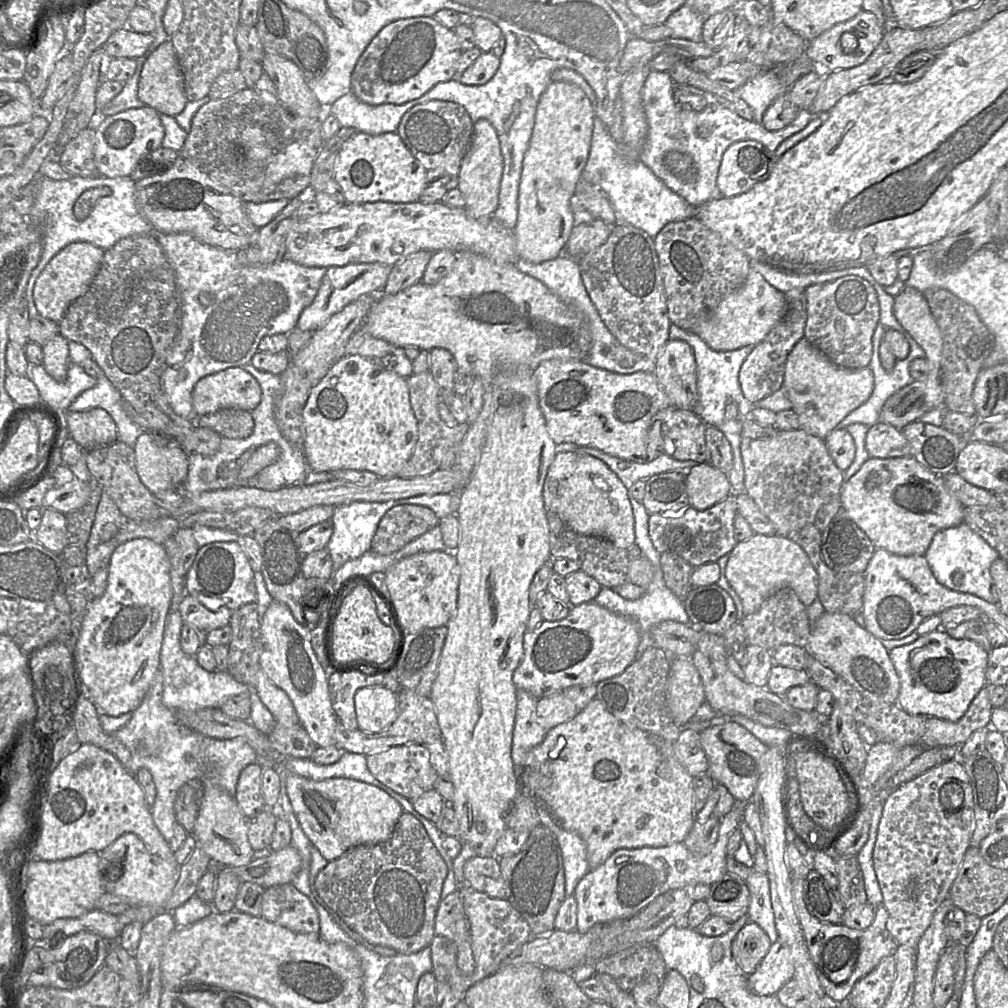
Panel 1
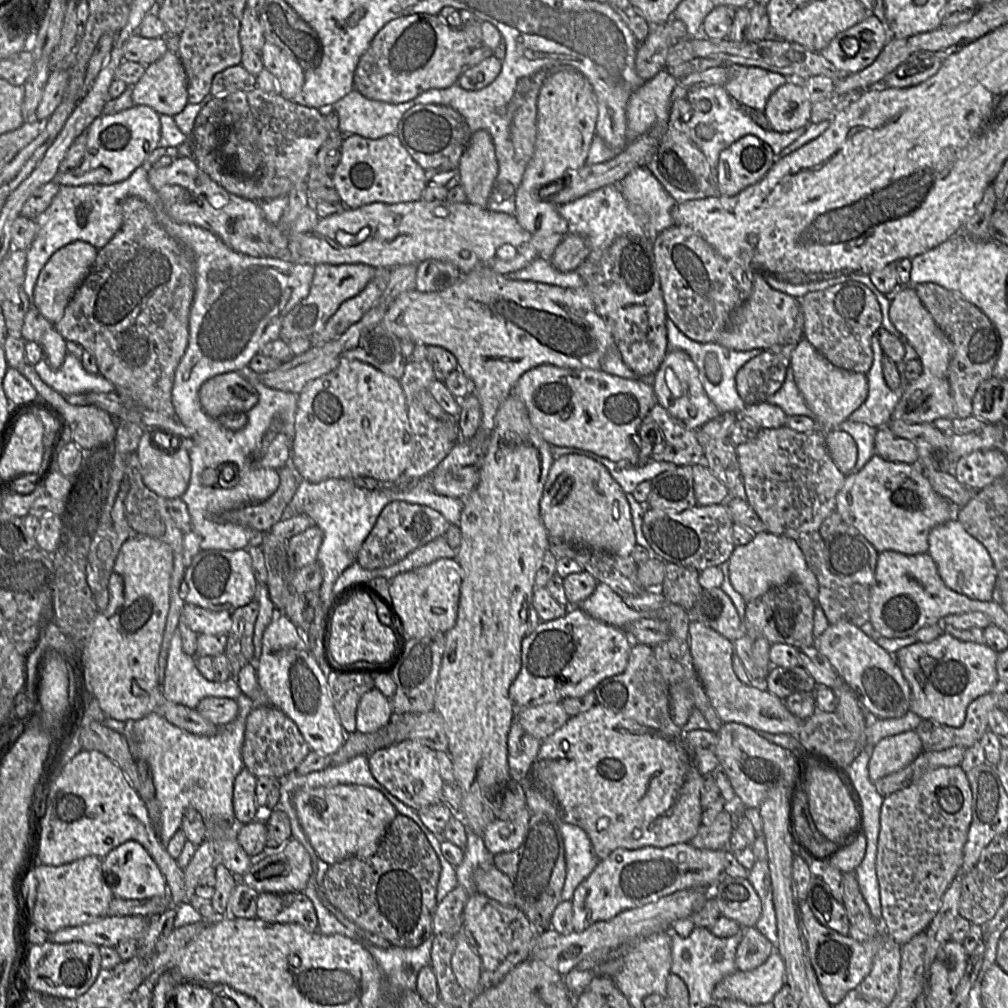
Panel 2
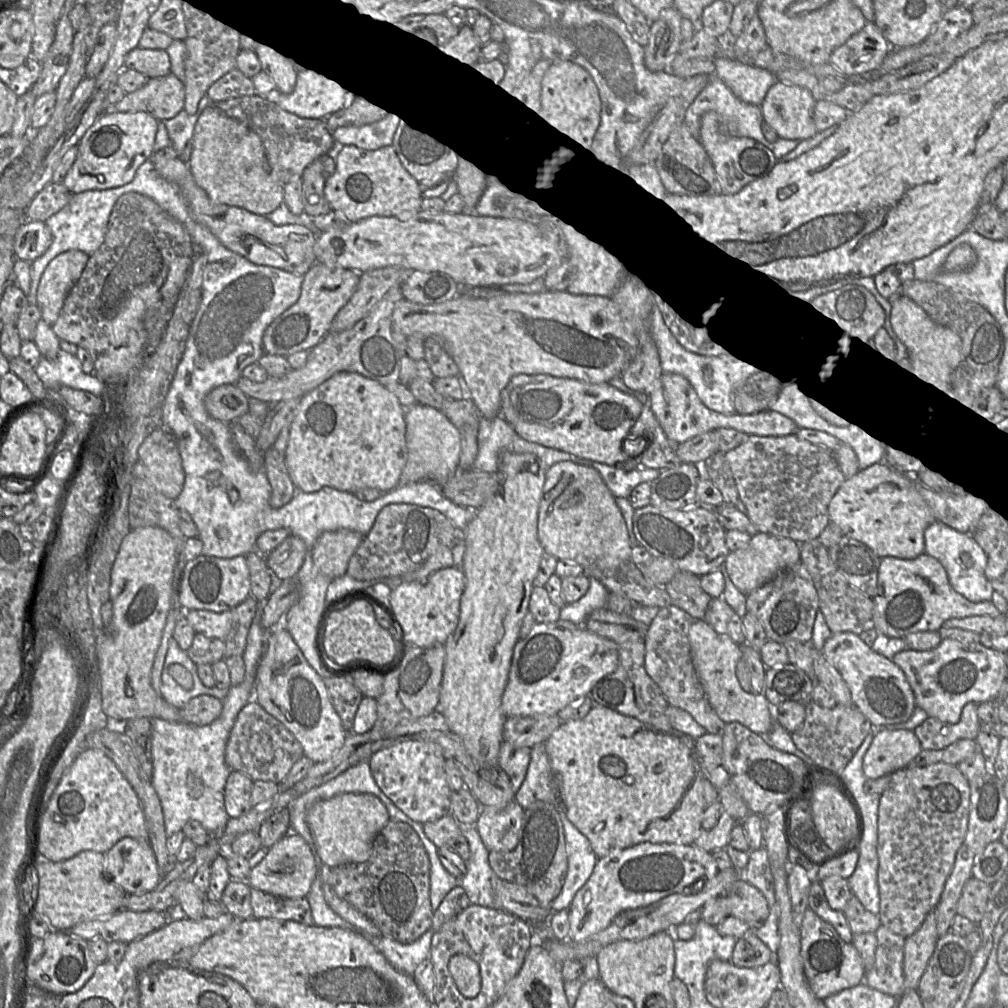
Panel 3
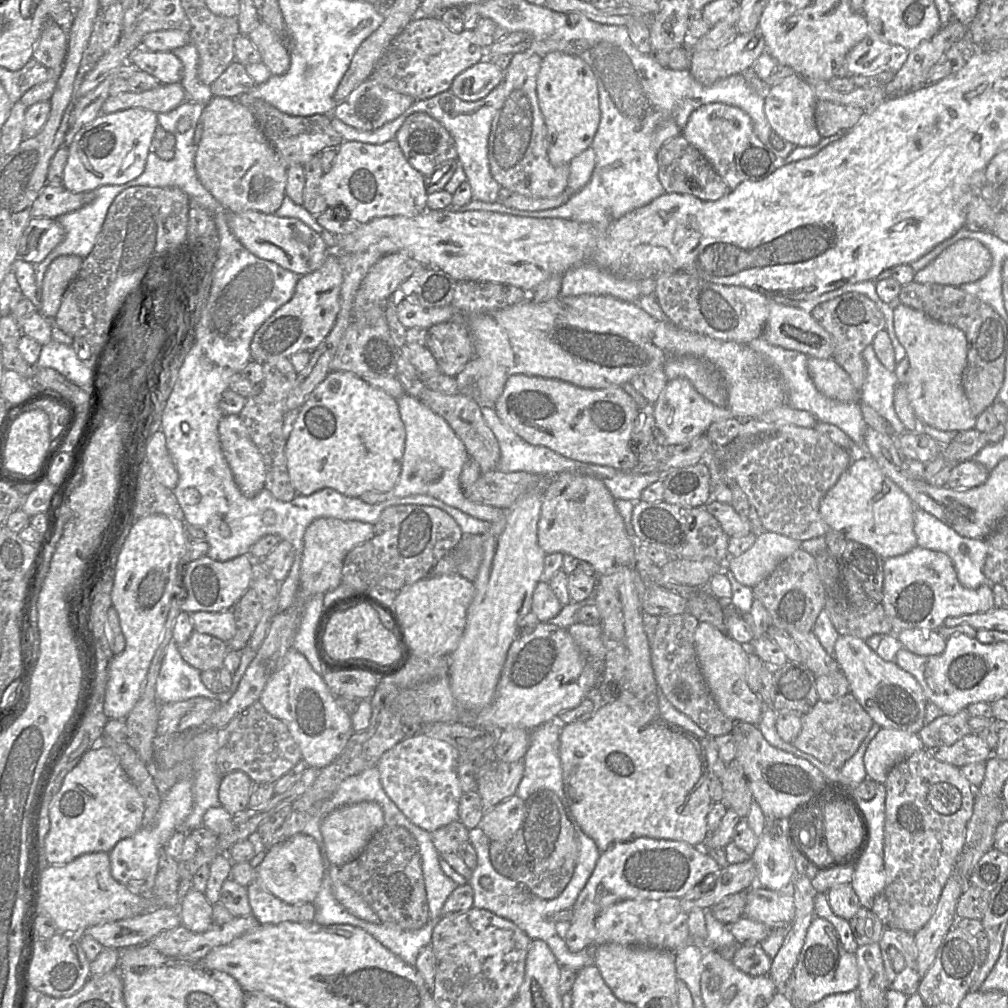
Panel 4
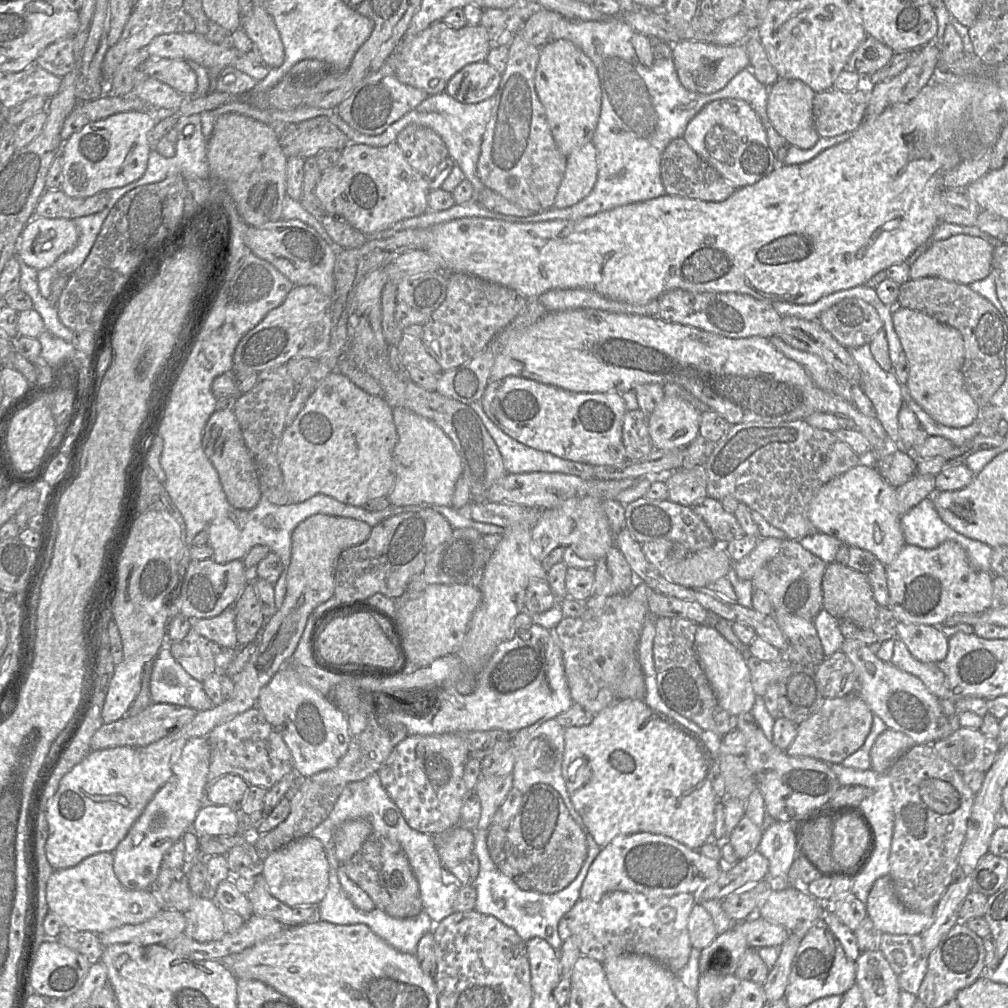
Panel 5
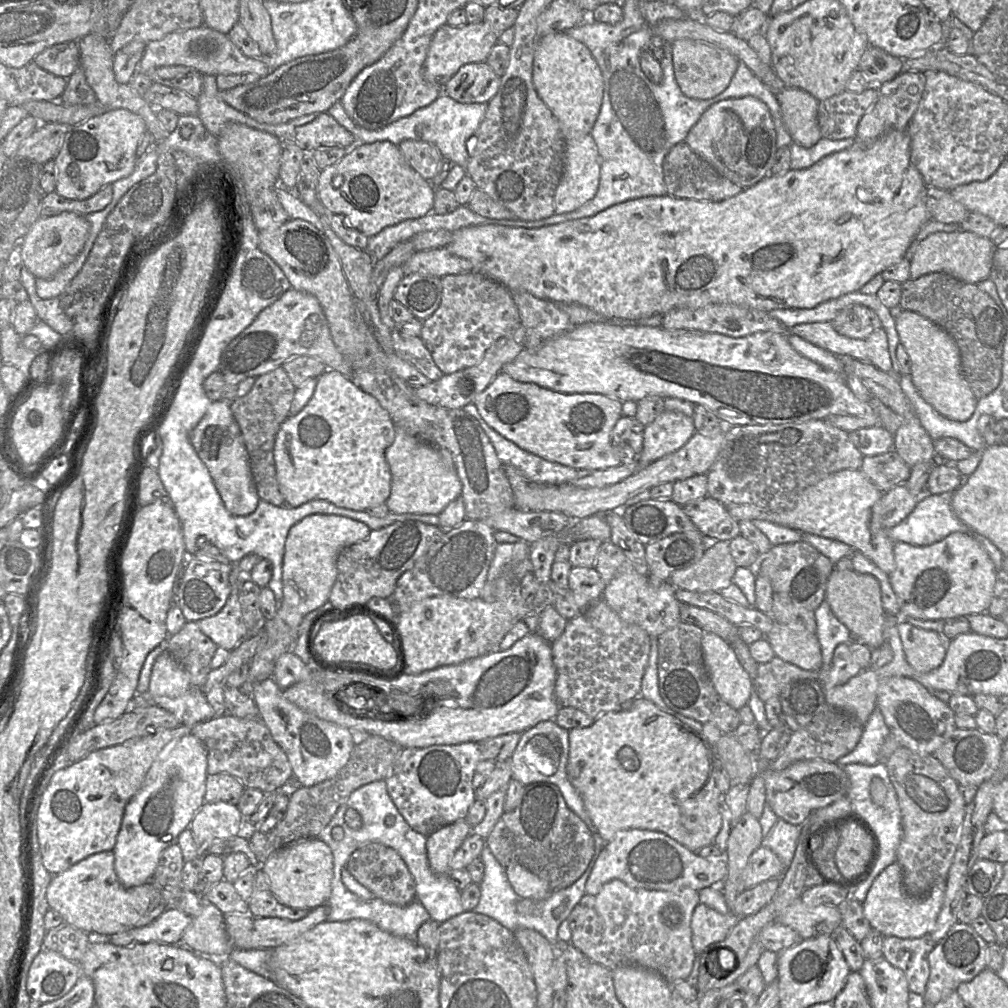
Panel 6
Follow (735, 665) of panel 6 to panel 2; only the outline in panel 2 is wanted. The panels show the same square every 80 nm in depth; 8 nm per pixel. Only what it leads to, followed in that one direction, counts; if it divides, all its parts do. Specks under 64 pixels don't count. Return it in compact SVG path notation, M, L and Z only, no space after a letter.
M697 620L689 622L688 633L693 667L711 706L723 723L736 722L755 731L784 733L797 737L806 719L793 715L785 707L783 700L766 690L765 685L757 687L740 681L732 667L732 641Z

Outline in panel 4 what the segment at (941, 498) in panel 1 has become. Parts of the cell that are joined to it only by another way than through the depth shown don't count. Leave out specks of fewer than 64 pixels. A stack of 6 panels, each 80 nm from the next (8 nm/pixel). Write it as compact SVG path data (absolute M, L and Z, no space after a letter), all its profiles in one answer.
M863 454L854 458L835 485L827 491L820 502L819 512L830 529L841 533L846 540L869 547L885 560L905 554L917 546L913 521L915 509L910 497L883 473L876 460Z

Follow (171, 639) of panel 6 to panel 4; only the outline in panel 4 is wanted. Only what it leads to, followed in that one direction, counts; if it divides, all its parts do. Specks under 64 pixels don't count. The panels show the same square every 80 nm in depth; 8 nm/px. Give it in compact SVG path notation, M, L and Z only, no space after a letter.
M194 630L184 644L177 644L185 662L199 671L219 670L229 651L226 642Z

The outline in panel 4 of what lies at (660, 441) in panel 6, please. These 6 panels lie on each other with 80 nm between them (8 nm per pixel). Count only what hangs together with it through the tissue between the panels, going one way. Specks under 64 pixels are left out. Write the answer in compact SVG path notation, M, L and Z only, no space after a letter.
M678 377L667 381L663 391L653 405L656 426L668 445L690 442L705 433L717 421L735 418L727 407L718 407L704 398L688 379Z

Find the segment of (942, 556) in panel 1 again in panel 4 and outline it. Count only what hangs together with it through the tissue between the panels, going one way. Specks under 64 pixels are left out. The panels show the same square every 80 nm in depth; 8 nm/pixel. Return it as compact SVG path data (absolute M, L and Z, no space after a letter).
M920 508L915 509L913 521L917 546L943 552L948 555L953 562L958 580L962 585L975 589L981 585L990 584L983 573L983 566L987 557L987 544L985 543L985 539L963 537L938 518Z

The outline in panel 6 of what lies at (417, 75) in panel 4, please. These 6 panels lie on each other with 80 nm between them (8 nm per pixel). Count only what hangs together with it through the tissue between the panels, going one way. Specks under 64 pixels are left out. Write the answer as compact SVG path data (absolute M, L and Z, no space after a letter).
M484 22L466 23L460 27L441 26L434 34L424 62L423 76L444 92L445 84L465 64L484 62L499 36Z

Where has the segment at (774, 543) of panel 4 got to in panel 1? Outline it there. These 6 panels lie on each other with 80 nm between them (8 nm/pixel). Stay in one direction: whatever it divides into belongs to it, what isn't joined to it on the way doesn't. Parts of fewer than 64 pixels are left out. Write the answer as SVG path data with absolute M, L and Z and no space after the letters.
M754 533L749 539L737 542L730 553L725 574L730 586L741 599L745 616L756 612L768 597L780 589L792 589L806 607L811 605L818 597L817 572L804 550L788 536L766 536Z

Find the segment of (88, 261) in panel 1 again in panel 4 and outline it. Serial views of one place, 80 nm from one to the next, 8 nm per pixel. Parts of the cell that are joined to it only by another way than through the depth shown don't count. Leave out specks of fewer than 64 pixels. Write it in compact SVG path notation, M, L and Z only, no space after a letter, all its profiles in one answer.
M62 255L48 266L42 284L41 314L54 319L60 308L62 297L76 277L83 259L76 255Z

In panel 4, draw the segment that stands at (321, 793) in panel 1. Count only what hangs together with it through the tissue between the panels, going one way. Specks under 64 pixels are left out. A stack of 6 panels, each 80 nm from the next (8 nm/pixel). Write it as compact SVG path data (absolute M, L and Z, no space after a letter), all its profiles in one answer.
M360 802L334 809L323 818L320 825L329 862L340 867L354 860L363 852L373 834L384 826L383 811L375 802Z

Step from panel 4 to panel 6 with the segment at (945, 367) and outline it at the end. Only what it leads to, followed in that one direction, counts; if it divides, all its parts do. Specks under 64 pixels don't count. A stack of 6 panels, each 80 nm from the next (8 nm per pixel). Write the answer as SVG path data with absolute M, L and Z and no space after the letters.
M902 310L895 323L900 343L910 357L910 374L919 394L947 419L957 422L969 420L976 409L977 399L963 376L961 353L954 338L935 323L913 311Z

